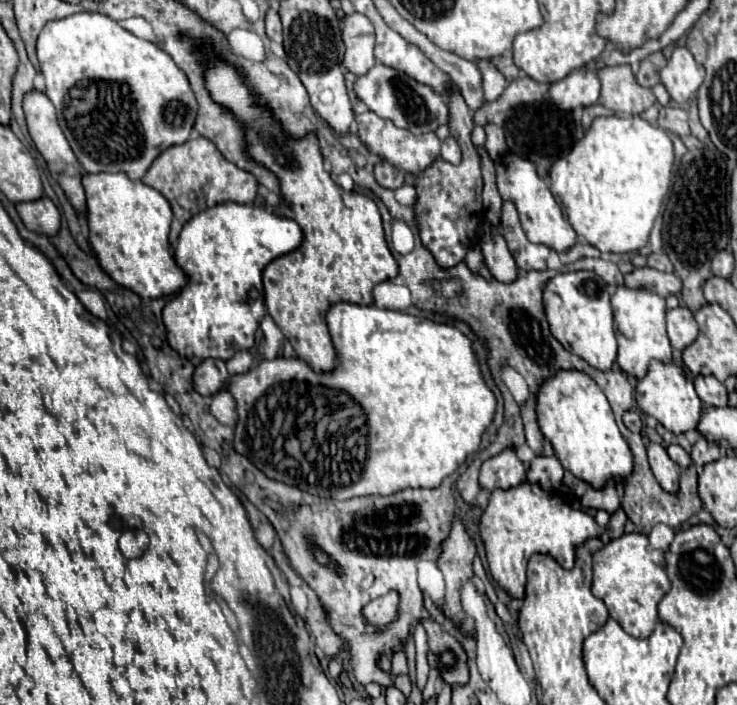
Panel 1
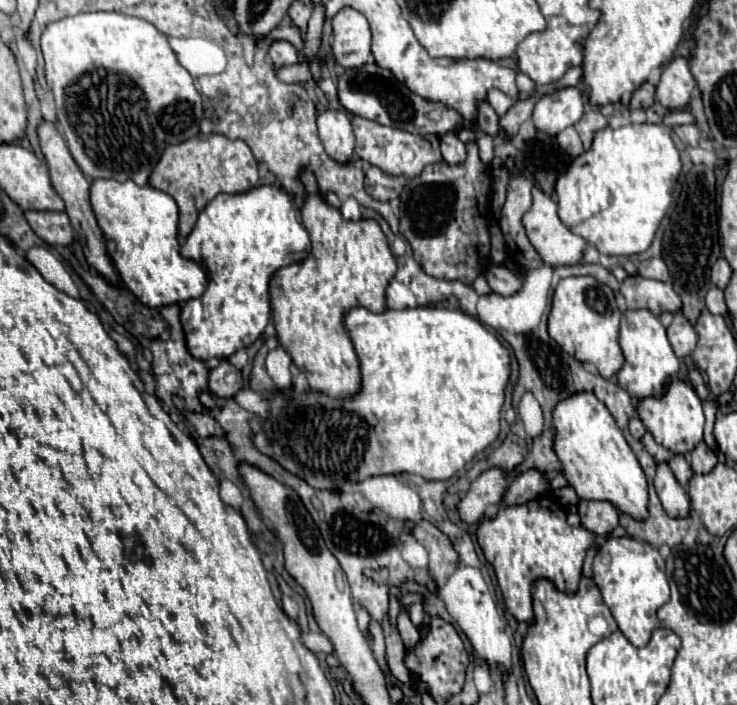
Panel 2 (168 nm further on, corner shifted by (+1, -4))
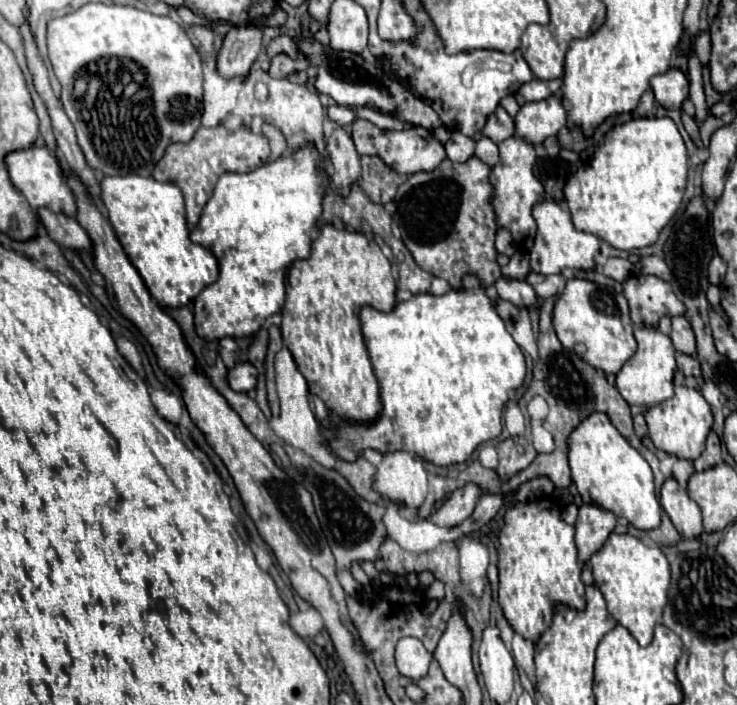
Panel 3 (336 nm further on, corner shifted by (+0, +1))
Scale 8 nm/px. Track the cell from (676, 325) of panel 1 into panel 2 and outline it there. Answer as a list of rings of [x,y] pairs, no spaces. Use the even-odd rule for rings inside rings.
[[[681,311],[675,313],[673,323],[667,327],[667,339],[677,357],[685,357],[693,353],[697,345],[697,333],[695,333],[695,327],[683,317]]]

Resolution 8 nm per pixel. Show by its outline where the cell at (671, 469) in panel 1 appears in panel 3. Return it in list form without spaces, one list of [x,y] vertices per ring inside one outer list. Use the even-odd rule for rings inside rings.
[[[674,478],[664,482],[660,502],[682,538],[700,538],[702,534],[700,508],[690,500],[688,492],[676,484]]]

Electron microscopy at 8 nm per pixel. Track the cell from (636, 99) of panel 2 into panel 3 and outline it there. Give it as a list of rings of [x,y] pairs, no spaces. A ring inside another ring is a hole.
[[[646,90],[646,92],[642,94],[642,98],[640,98],[638,108],[634,110],[634,116],[648,116],[648,114],[652,112],[654,106],[656,106],[656,102],[654,102],[654,94],[652,94],[650,90]]]

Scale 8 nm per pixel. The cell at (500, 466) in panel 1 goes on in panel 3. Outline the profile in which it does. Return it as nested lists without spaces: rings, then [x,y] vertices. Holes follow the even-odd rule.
[[[466,484],[464,488],[454,490],[446,498],[446,502],[434,514],[430,514],[428,520],[434,522],[436,526],[444,526],[444,528],[458,526],[474,512],[474,506],[476,506],[480,494],[482,494],[482,490],[476,484]]]

